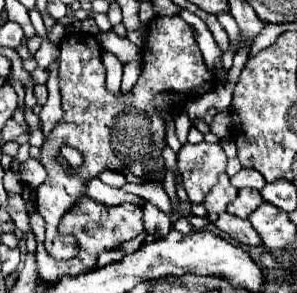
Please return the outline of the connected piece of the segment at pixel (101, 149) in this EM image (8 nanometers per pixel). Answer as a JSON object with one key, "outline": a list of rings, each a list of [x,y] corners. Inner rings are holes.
{"outline":[[[155,16],[149,22],[149,38],[143,52],[143,72],[131,92],[121,92],[119,96],[111,94],[105,86],[105,68],[101,62],[101,48],[95,36],[91,34],[69,34],[61,40],[61,64],[59,64],[59,88],[63,96],[63,118],[57,124],[57,128],[51,132],[47,142],[41,146],[39,162],[47,170],[47,180],[37,188],[35,196],[35,208],[43,216],[45,221],[45,247],[47,252],[57,260],[69,260],[78,254],[78,242],[73,235],[59,233],[59,220],[85,196],[87,182],[97,178],[103,170],[113,172],[131,172],[135,176],[151,176],[161,170],[165,170],[163,160],[163,148],[167,146],[167,114],[171,112],[171,106],[153,106],[153,100],[159,94],[189,94],[189,96],[201,96],[205,92],[211,92],[215,86],[215,76],[207,68],[203,54],[195,40],[195,30],[181,18],[181,16]],[[63,146],[77,148],[83,156],[83,164],[75,168],[71,174],[65,172],[65,168],[57,162],[57,156],[61,154]]]}

